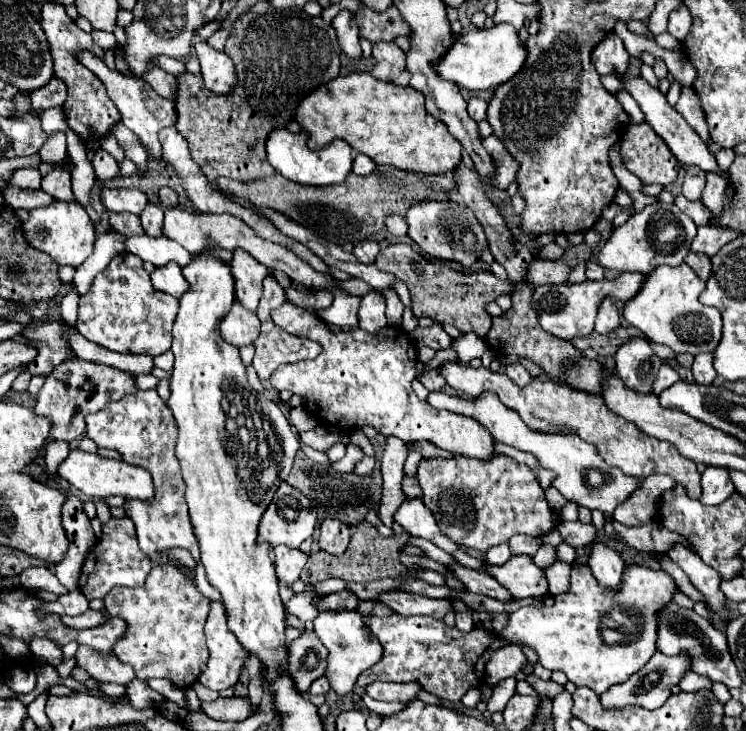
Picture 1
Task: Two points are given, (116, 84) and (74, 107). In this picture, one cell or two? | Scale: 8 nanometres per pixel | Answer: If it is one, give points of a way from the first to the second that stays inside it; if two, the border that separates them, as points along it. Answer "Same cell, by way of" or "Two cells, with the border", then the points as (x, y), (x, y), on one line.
Two cells, with the border (78, 60), (86, 69), (89, 69), (89, 72), (95, 73), (96, 77), (102, 81), (107, 89), (108, 97), (112, 99), (120, 112), (121, 122)

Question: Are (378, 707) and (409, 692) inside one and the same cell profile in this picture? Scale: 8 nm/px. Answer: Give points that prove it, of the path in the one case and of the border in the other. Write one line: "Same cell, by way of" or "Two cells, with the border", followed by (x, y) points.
Two cells, with the border (364, 692), (368, 694), (370, 697), (372, 697), (372, 699), (375, 699), (376, 701), (409, 703)

